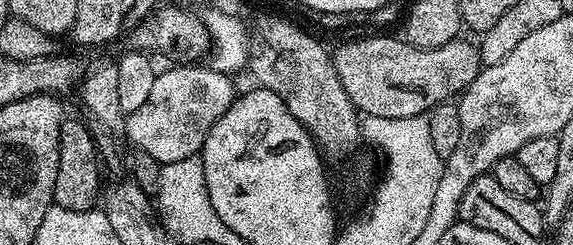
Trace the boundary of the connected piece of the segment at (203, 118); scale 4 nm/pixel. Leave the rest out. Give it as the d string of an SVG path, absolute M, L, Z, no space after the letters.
M178 65L182 67L170 67L167 71L159 70L152 81L152 90L148 101L140 105L140 109L129 112L124 119L126 135L135 144L137 150L144 153L152 153L156 161L163 165L193 159L199 154L216 121L222 114L234 104L236 90L229 74L224 71L215 71L213 66L198 67L202 65Z

